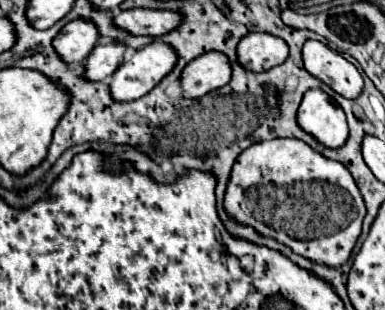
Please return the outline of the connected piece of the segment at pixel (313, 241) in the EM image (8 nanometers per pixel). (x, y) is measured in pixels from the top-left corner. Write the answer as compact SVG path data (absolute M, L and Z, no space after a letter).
M270 139L244 149L230 173L224 209L236 223L254 227L260 235L276 239L278 243L290 247L296 255L326 267L342 267L348 261L360 235L362 217L366 215L362 195L350 171L342 163L314 153L304 141L298 139Z

